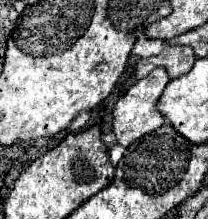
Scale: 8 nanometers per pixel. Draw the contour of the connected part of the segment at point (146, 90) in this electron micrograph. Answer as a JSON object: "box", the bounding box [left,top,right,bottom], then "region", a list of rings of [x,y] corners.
{"box":[113,68,169,148],"region":[[[157,68],[149,76],[141,78],[139,82],[135,82],[127,90],[127,94],[117,100],[117,104],[113,108],[113,134],[115,134],[115,144],[121,144],[121,146],[127,148],[131,142],[135,142],[141,136],[151,134],[151,132],[155,132],[157,128],[163,126],[163,116],[155,110],[155,102],[159,100],[159,96],[161,96],[163,88],[167,86],[167,82],[169,82],[167,72],[163,68]]]}

